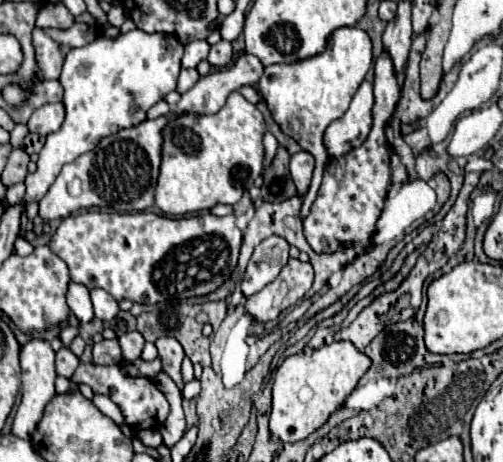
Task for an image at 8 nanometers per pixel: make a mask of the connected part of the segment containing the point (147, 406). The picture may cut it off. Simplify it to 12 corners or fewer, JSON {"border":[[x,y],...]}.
{"border":[[80,363],[72,383],[108,395],[132,429],[160,427],[164,393],[118,365]]}

